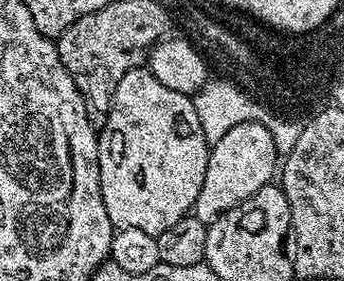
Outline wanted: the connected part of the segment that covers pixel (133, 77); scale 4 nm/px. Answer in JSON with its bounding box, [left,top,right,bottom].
[98,66,212,237]

